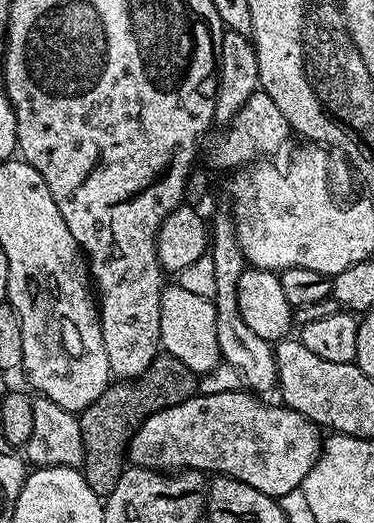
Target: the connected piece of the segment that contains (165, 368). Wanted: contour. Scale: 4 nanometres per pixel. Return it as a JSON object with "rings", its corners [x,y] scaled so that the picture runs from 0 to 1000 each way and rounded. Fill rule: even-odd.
{"rings":[[[420,677],[412,692],[401,692],[396,706],[366,727],[291,732],[289,744],[209,795],[225,855],[219,901],[230,922],[241,922],[241,937],[270,952],[286,952],[337,893],[342,847],[372,822],[377,807],[417,788],[497,769],[527,750],[527,713],[487,700],[476,685],[447,677]]]}

